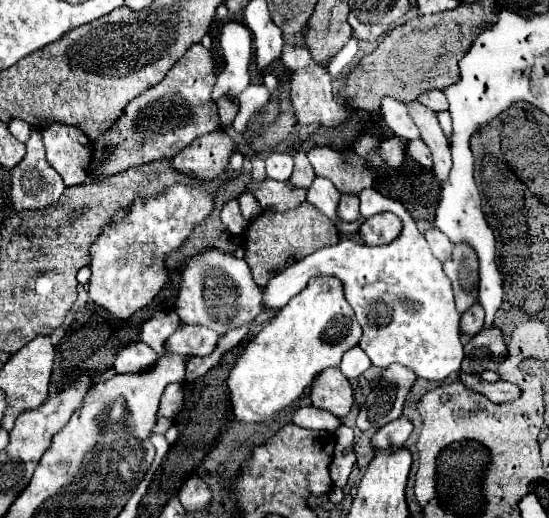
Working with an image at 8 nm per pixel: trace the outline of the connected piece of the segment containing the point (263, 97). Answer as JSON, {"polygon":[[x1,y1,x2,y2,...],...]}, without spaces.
{"polygon":[[250,84,238,96,238,100,240,100,240,112,238,112,238,118,234,120,234,130,244,132,248,116,252,116,252,112,256,112,268,104,270,92,268,92,268,88,264,88,264,84]]}

